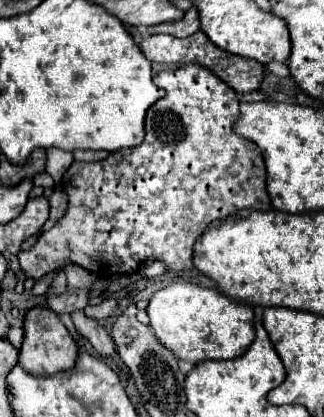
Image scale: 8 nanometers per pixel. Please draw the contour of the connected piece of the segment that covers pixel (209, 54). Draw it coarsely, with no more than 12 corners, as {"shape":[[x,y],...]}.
{"shape":[[202,33],[150,35],[158,63],[198,63],[238,95],[256,91],[264,65],[230,55]]}

